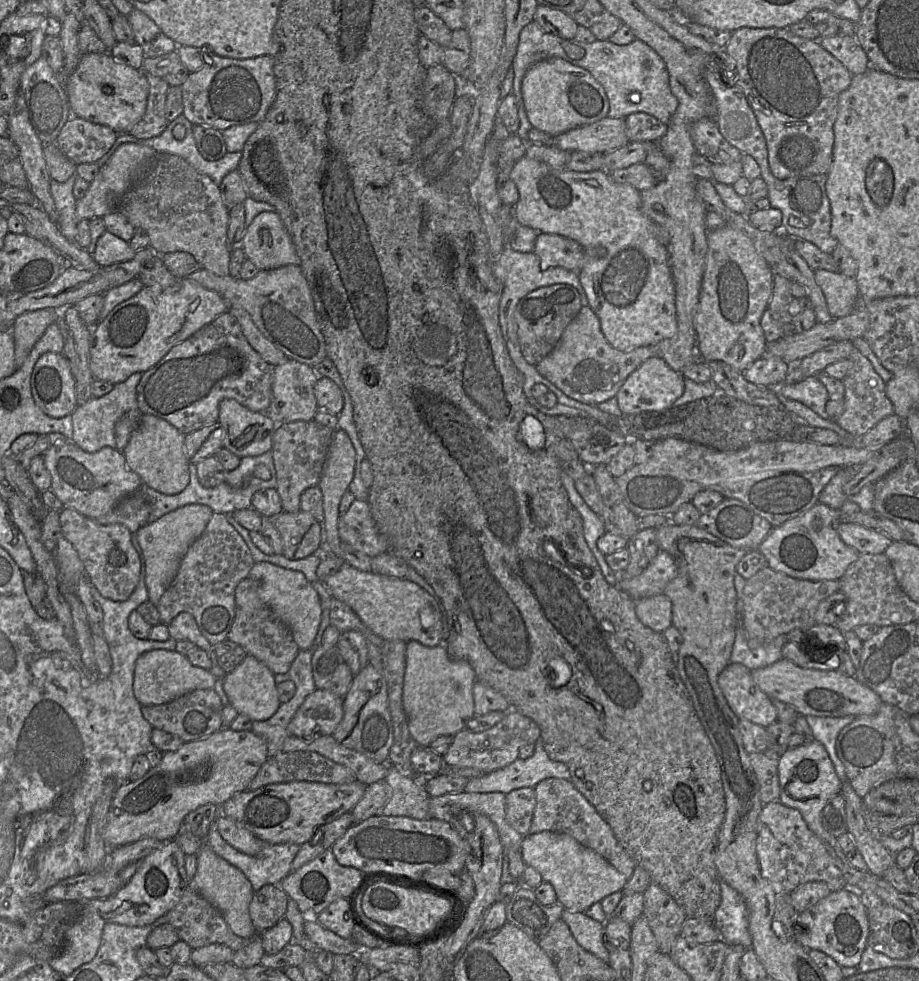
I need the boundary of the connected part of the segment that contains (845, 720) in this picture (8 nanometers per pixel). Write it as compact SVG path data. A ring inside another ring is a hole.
M798 715L794 726L794 731L806 737L807 743L811 740L818 741L827 751L835 772L841 782L847 781L844 766L836 752L836 740L839 733L846 726L856 719L853 715L845 717L819 717L819 716L800 716Z

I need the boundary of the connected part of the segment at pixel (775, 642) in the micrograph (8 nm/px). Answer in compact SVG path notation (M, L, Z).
M739 625L731 654L731 662L740 663L751 671L767 667L783 658L782 648L787 641L786 635L780 635L760 647L751 648L745 630Z

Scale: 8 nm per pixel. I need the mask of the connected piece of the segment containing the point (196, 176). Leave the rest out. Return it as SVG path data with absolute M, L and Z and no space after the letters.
M158 153L153 159L141 165L129 189L114 198L113 207L124 215L136 228L144 229L150 238L150 248L164 255L175 251L192 254L202 269L218 276L229 275L231 251L228 242L229 210L226 207L219 185L196 170L183 158L168 153Z

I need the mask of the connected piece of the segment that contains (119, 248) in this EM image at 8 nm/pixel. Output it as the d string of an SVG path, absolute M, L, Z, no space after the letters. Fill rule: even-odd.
M105 230L97 240L92 257L99 266L109 266L131 260L135 253L129 242Z

